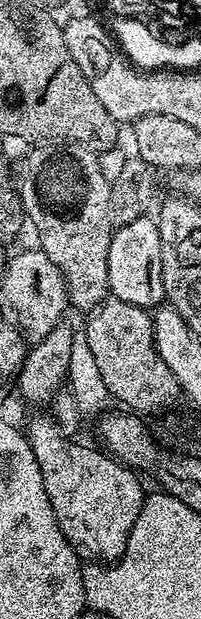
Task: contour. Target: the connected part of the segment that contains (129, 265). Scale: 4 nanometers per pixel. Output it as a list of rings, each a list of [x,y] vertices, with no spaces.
[[[142,215],[134,222],[119,227],[111,235],[108,246],[108,286],[109,295],[113,299],[132,302],[132,306],[140,306],[147,310],[157,309],[165,301],[157,219]]]

